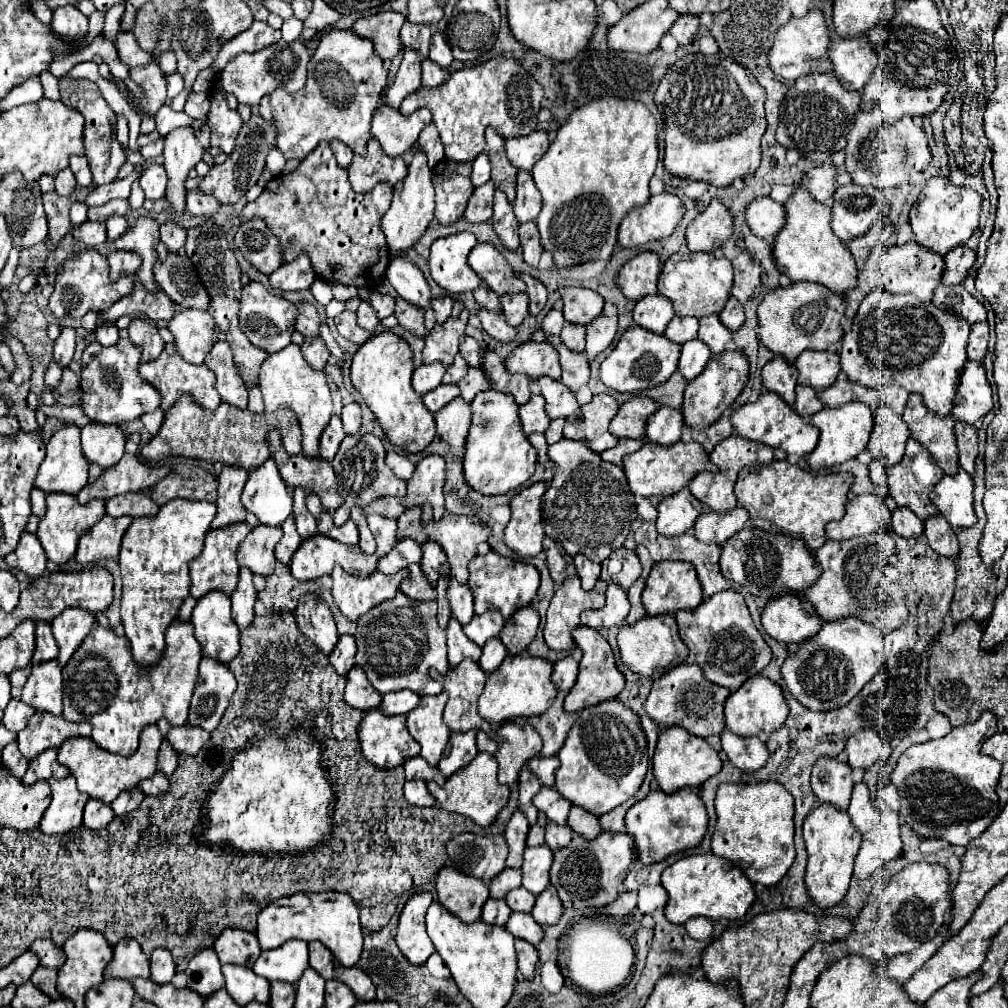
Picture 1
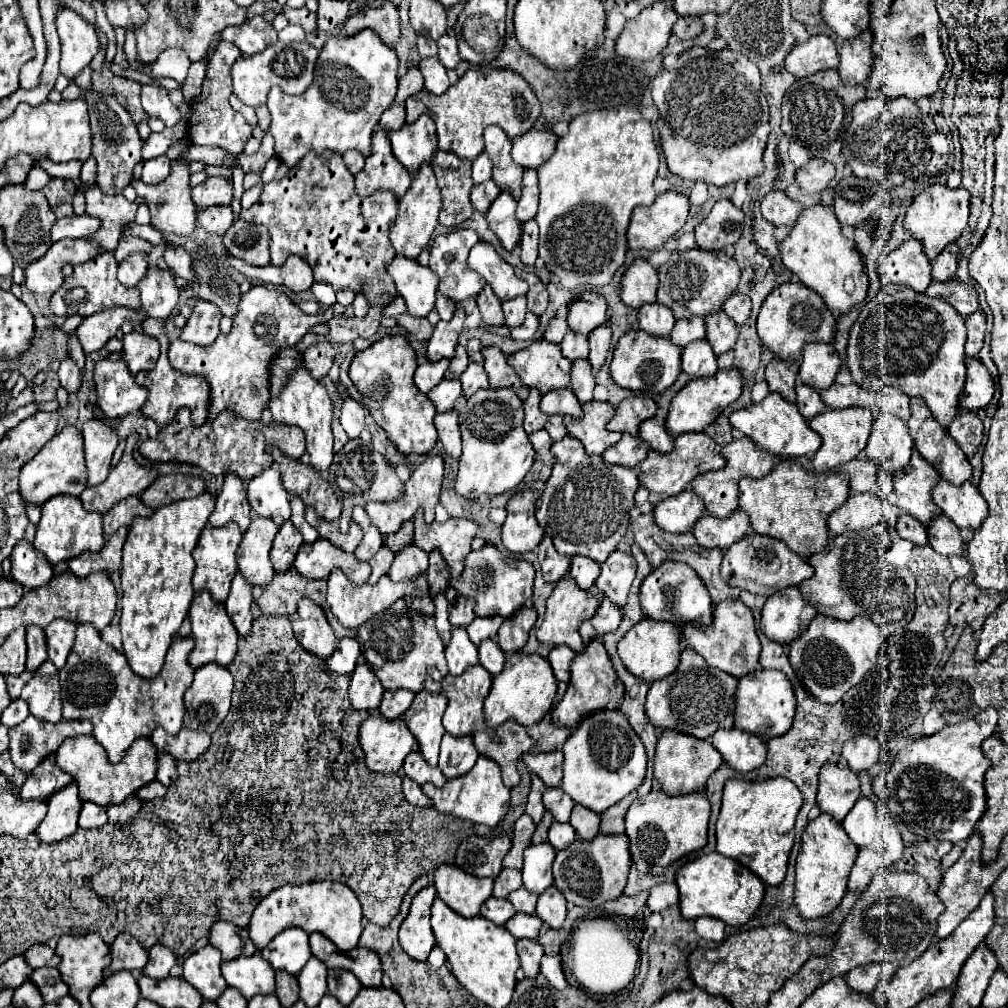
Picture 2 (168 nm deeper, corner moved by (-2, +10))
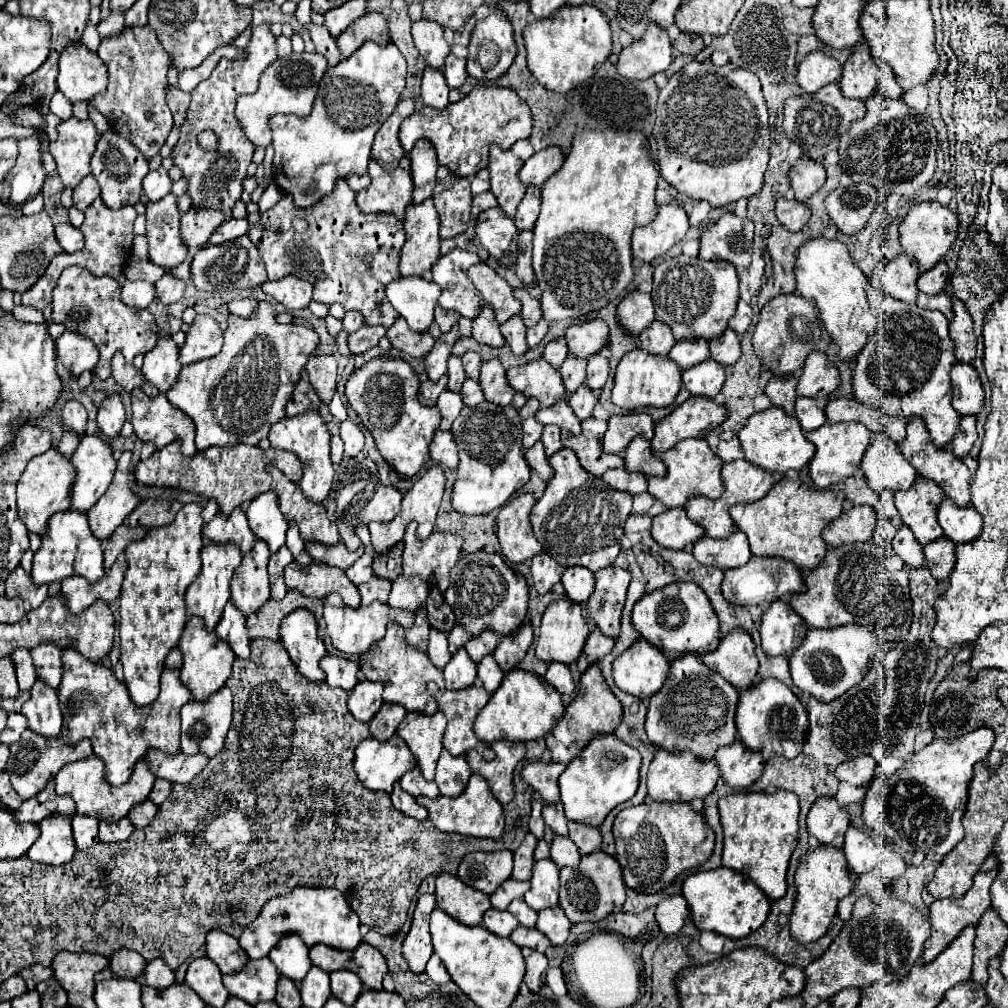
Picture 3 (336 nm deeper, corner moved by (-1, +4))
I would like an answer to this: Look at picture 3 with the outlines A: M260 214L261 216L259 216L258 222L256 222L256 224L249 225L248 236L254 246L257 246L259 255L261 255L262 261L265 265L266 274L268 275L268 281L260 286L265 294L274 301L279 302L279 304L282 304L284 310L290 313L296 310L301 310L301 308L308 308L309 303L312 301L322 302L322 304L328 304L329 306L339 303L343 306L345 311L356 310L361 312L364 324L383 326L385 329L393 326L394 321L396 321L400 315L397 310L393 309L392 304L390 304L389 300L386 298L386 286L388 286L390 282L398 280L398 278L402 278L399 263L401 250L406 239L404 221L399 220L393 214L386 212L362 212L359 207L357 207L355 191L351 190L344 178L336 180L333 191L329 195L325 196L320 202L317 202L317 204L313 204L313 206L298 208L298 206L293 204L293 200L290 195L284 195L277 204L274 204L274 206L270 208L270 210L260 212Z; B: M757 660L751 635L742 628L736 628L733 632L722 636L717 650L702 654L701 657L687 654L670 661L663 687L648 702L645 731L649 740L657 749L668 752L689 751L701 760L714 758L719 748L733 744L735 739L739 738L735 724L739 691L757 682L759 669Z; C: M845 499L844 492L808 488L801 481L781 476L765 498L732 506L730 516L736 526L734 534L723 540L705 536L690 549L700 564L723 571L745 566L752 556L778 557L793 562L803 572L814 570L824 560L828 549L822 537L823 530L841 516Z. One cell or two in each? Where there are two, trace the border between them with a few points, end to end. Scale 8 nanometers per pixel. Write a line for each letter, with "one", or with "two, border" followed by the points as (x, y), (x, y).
A: two, border (268, 281), (279, 279), (285, 275), (294, 275), (304, 279), (312, 286), (312, 300)
B: two, border (700, 657), (708, 667), (724, 677), (738, 691)
C: two, border (736, 529), (739, 529), (747, 538), (752, 555)

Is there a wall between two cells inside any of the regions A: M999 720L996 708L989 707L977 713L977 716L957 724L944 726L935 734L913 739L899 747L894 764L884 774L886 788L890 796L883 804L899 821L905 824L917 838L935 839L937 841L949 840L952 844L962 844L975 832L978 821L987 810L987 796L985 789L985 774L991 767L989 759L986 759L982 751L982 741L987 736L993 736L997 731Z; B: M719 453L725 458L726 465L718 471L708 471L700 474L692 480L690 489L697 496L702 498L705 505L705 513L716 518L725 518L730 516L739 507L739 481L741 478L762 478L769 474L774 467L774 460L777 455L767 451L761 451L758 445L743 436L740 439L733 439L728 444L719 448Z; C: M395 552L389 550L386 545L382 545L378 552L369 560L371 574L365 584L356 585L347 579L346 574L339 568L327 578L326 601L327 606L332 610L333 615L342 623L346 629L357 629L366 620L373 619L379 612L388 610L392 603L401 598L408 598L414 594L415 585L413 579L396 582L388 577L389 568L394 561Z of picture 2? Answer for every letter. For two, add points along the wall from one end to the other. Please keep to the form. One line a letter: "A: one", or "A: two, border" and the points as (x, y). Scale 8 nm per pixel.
A: one
B: one
C: two, border (387, 575), (384, 574), (376, 583), (369, 583), (367, 580)

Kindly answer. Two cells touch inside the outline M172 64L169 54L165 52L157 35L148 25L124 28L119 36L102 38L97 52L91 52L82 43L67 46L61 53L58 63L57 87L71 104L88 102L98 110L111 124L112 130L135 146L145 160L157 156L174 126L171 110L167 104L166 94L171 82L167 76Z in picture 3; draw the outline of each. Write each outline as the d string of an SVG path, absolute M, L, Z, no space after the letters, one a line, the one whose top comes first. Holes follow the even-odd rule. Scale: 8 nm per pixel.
M148 25L124 28L119 36L102 38L97 54L107 66L108 85L105 93L98 94L89 105L149 161L159 154L174 126L166 100L171 58Z
M82 43L69 45L61 53L56 84L71 104L89 104L107 89L107 66L97 52L91 52Z

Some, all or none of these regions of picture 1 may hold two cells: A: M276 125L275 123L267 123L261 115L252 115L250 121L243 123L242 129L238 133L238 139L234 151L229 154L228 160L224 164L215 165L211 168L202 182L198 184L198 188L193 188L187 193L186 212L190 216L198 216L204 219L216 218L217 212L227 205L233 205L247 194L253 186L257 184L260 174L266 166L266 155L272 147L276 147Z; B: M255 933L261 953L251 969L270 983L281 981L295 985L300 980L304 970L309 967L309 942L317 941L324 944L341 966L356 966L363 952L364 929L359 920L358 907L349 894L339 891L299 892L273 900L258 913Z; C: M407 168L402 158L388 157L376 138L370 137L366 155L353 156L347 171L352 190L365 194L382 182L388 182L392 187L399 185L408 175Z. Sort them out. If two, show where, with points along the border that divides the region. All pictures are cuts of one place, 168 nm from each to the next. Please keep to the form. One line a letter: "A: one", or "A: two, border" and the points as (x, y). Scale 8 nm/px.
A: two, border (197, 190), (214, 197), (223, 206)
B: two, border (307, 943), (301, 939), (289, 939), (277, 947), (261, 951)
C: one

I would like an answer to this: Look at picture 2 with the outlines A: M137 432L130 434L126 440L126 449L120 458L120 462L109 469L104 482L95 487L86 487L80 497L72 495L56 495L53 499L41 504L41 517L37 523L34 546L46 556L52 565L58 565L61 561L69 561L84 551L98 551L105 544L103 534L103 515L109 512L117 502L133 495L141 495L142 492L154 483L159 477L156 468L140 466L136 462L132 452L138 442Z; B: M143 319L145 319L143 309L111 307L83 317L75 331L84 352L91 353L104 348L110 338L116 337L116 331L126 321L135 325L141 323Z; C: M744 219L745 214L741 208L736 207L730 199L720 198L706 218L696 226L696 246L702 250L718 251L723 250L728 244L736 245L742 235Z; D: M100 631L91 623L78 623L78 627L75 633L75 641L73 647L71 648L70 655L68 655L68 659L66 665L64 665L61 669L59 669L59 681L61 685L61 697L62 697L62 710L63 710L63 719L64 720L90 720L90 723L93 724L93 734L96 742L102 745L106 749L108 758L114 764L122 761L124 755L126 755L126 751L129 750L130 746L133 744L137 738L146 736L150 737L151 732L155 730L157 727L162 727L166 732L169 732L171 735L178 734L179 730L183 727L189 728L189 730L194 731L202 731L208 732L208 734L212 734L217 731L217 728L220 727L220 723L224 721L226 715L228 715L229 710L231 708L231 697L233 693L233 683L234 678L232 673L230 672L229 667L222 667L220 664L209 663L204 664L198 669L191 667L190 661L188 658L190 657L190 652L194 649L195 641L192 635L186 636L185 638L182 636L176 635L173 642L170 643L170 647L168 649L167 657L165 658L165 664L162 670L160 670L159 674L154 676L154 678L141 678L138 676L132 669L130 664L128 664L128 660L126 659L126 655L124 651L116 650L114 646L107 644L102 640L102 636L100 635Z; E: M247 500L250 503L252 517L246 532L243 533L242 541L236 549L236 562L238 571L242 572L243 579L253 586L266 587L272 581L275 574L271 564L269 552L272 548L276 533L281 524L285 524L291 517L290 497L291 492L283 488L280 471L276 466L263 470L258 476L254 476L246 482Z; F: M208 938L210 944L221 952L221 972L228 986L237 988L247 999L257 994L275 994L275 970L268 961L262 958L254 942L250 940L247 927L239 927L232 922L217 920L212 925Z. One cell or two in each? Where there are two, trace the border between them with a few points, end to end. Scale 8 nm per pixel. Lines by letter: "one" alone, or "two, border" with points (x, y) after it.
A: two, border (79, 497), (81, 504), (87, 510), (97, 510), (102, 515)
B: one
C: one
D: two, border (195, 669), (192, 681), (183, 693), (185, 708), (182, 719), (183, 726)
E: two, border (252, 514), (270, 518), (279, 527)
F: two, border (258, 952), (256, 951), (249, 956), (233, 957), (221, 961)

